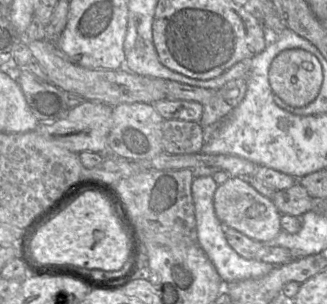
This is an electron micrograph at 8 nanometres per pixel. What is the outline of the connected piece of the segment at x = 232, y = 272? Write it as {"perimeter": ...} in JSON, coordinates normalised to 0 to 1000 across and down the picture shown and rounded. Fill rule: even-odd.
{"perimeter":[[[609,549],[590,556],[596,589],[587,602],[587,641],[596,681],[606,803],[645,855],[688,934],[804,911],[841,882],[835,868],[783,852],[752,852],[734,842],[694,796],[688,743],[661,711],[654,688],[654,638],[670,609],[648,579],[664,559],[670,556],[651,549]]]}

